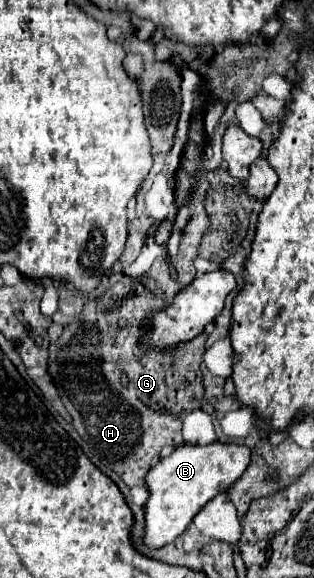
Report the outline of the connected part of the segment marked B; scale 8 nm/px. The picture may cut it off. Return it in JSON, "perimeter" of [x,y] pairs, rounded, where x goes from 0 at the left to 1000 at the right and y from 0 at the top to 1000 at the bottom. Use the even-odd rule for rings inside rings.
{"perimeter":[[[666,766],[666,770],[570,770],[538,791],[506,794],[462,825],[475,863],[462,870],[462,926],[455,939],[475,950],[513,950],[557,936],[608,905],[621,888],[742,839],[793,804],[799,780],[748,766]]]}

